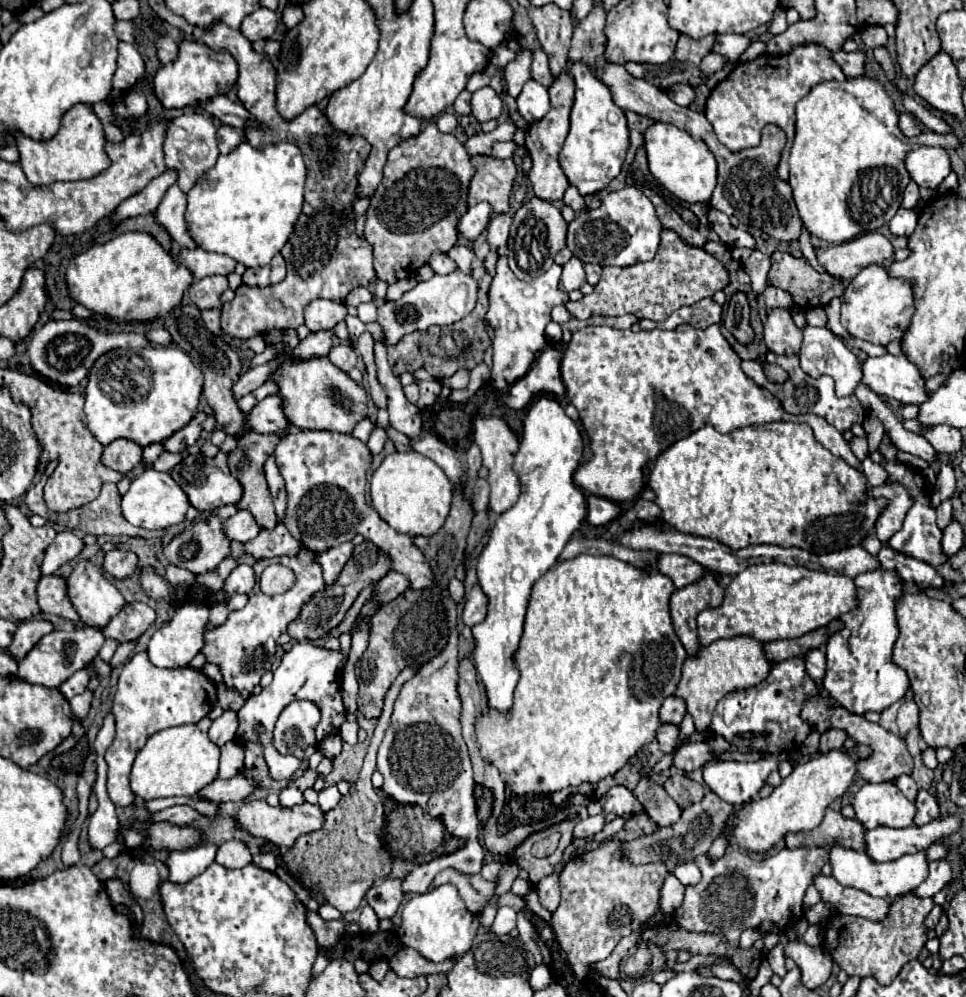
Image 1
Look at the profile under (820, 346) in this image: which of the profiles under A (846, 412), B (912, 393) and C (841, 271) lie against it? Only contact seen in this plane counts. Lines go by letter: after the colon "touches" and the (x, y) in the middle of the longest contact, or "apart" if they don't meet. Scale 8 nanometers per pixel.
A: touches (819, 377)
B: touches (861, 370)
C: apart

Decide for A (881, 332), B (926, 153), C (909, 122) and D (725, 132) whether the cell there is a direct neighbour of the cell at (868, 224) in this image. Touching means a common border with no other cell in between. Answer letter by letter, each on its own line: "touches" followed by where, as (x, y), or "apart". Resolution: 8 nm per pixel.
A: apart
B: touches (907, 156)
C: touches (903, 132)
D: touches (795, 117)

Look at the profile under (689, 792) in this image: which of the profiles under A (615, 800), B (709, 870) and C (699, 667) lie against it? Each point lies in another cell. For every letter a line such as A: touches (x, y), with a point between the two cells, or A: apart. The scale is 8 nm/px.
A: apart
B: apart
C: apart

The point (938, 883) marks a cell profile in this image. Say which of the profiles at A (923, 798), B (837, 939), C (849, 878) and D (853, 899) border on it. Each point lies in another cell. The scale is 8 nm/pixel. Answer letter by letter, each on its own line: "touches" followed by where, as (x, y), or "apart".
A: apart
B: touches (921, 897)
C: touches (924, 879)
D: apart

